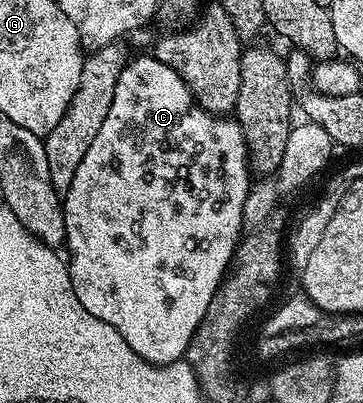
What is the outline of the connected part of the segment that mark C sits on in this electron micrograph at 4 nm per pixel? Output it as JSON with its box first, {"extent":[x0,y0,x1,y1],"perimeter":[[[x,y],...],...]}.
{"extent":[62,55,249,365],"perimeter":[[[145,55],[137,61],[136,58],[129,60],[118,75],[118,87],[114,87],[114,103],[110,103],[110,112],[102,122],[102,128],[98,131],[94,143],[90,143],[90,151],[86,151],[78,172],[74,174],[74,183],[68,185],[68,191],[62,197],[64,239],[69,253],[66,257],[68,274],[72,280],[74,295],[78,295],[78,303],[82,303],[82,307],[86,307],[86,311],[90,311],[94,319],[110,323],[110,327],[114,327],[114,331],[118,331],[118,335],[126,339],[130,351],[137,353],[143,361],[149,361],[151,365],[169,365],[181,360],[245,232],[243,204],[246,203],[249,186],[248,148],[239,123],[224,115],[207,113],[204,108],[197,105],[192,98],[190,87],[186,87],[178,71],[166,67],[166,63],[162,63],[158,57]]]}

